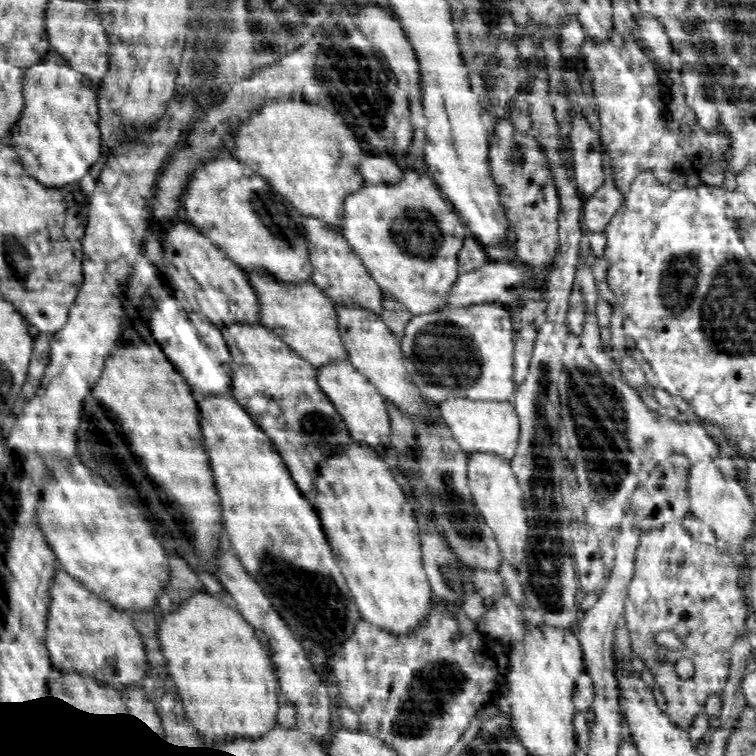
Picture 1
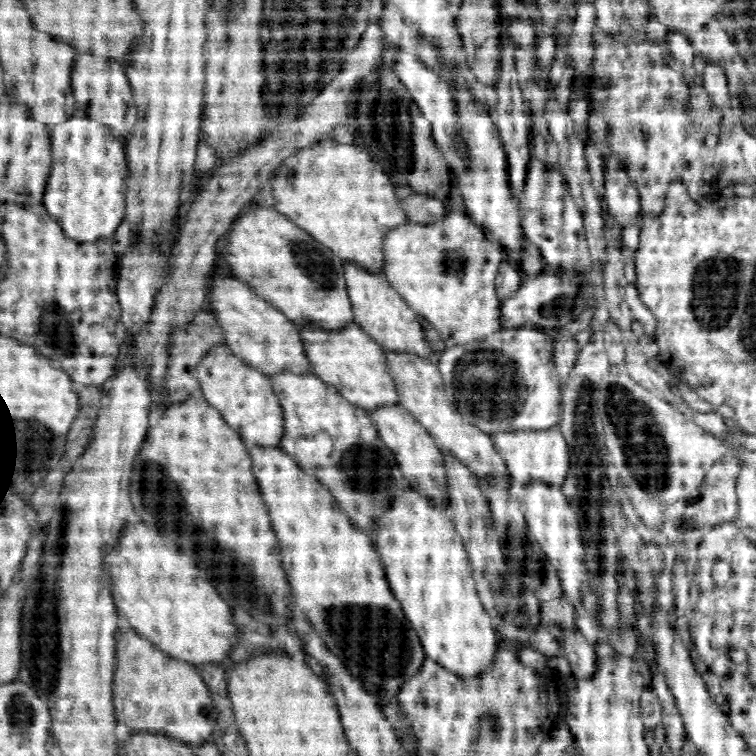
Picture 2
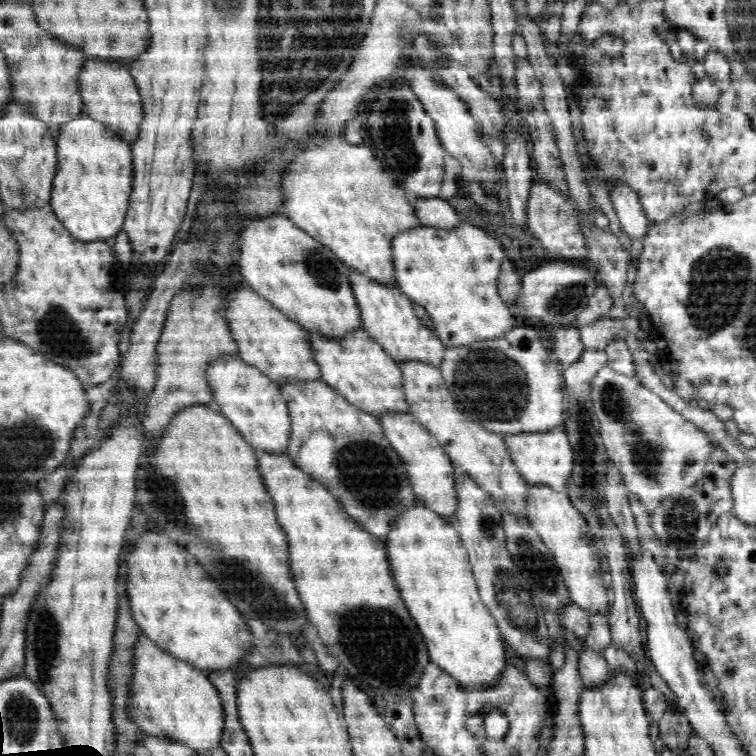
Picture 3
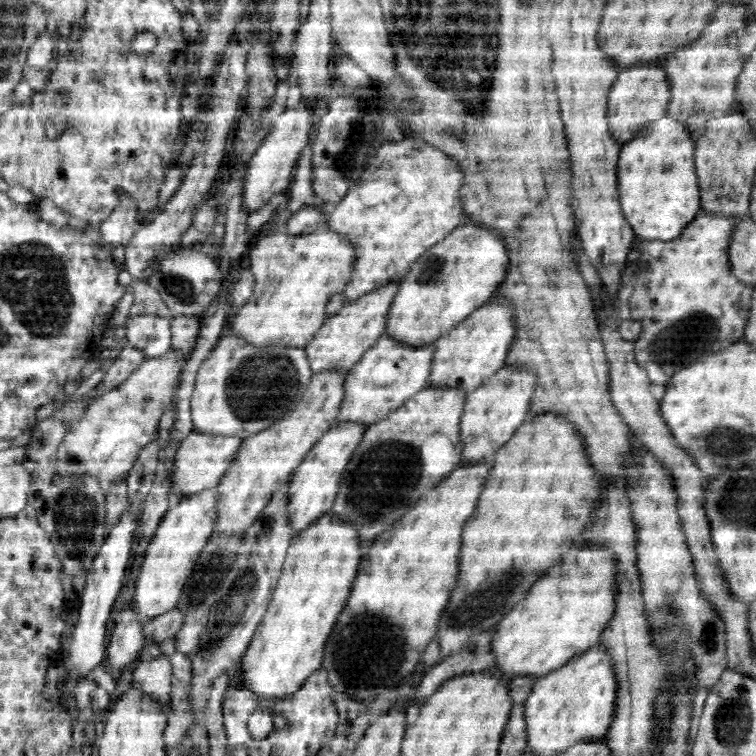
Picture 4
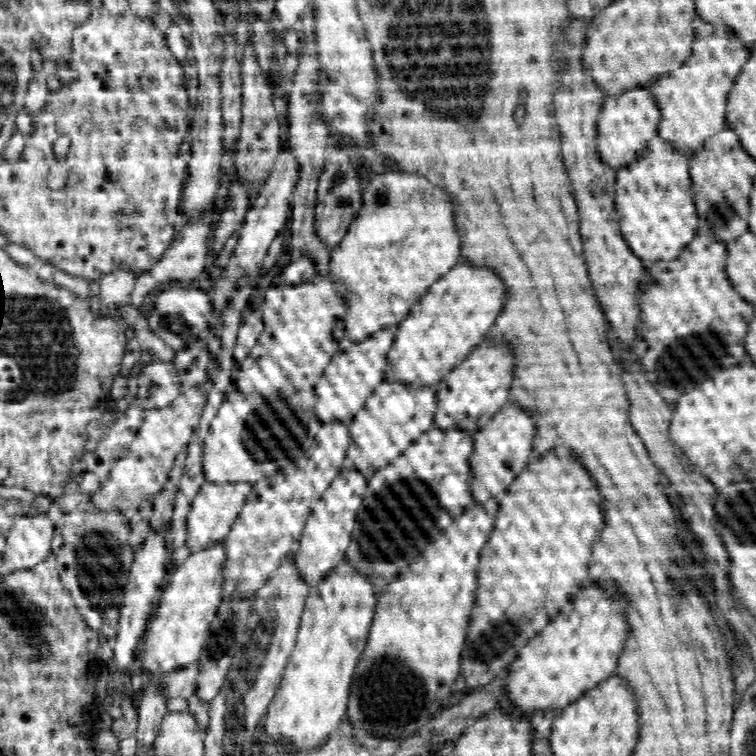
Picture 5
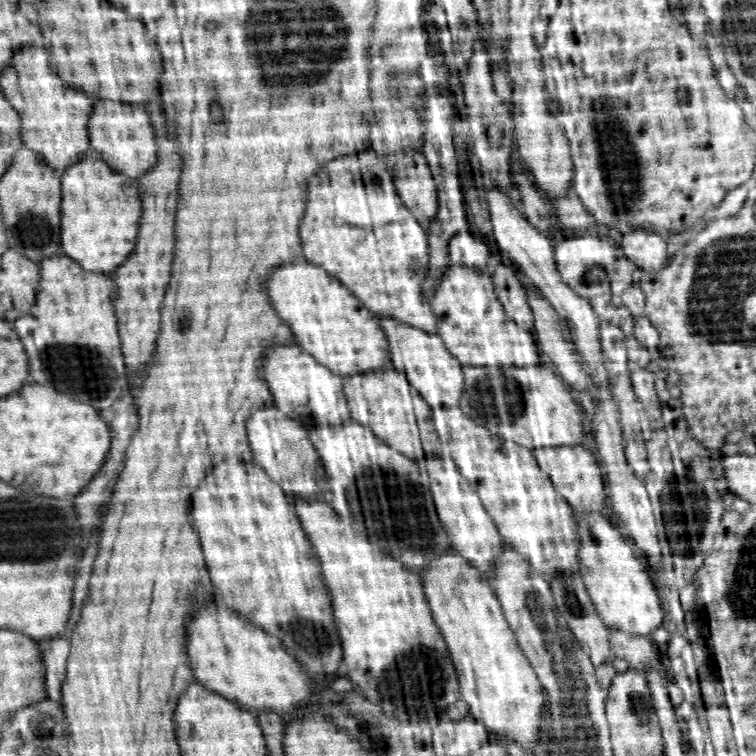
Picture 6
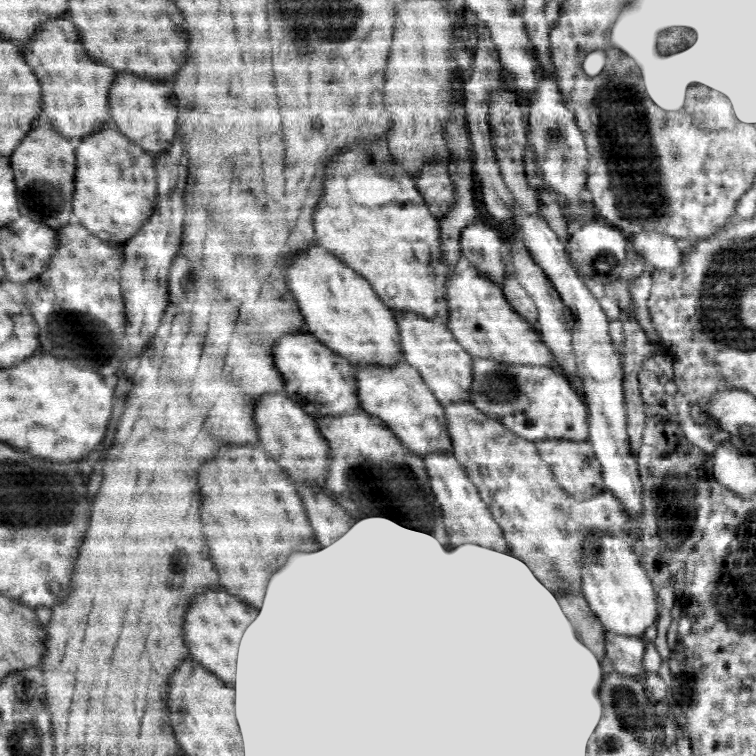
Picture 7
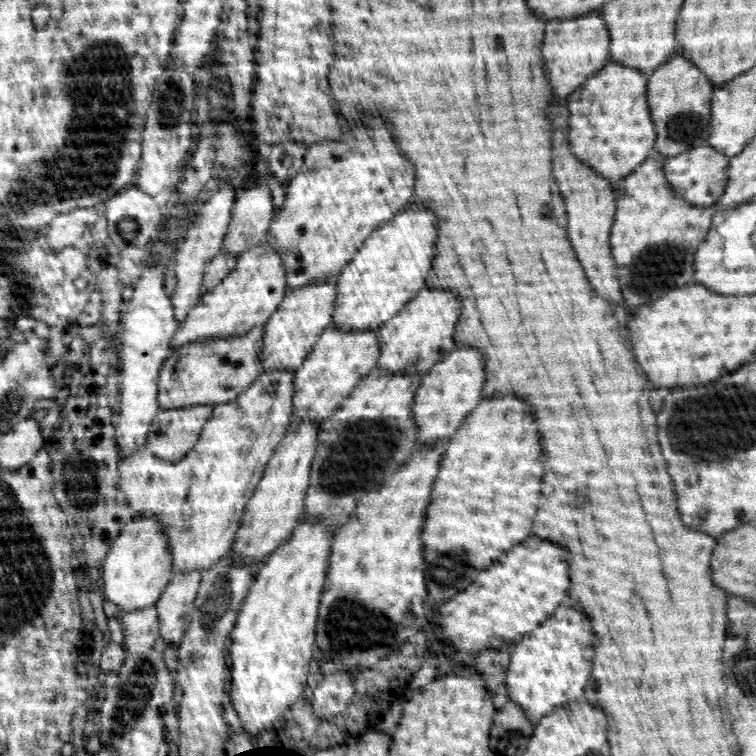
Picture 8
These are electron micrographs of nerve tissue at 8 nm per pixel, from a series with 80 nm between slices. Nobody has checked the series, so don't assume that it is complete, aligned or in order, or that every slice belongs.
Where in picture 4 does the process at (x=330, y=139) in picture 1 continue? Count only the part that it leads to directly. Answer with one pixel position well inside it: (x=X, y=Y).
(x=406, y=201)

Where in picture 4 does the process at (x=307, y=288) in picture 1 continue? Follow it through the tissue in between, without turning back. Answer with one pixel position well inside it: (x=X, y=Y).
(x=389, y=372)

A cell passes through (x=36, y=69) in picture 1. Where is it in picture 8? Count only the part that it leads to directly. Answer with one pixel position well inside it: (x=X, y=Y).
(x=610, y=130)

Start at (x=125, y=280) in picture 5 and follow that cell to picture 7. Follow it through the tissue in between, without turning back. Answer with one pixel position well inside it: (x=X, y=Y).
(x=659, y=250)

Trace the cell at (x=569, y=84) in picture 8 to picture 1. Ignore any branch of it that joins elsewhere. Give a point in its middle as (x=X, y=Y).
(x=76, y=31)

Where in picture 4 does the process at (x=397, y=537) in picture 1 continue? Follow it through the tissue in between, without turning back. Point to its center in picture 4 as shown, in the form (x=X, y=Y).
(x=320, y=564)

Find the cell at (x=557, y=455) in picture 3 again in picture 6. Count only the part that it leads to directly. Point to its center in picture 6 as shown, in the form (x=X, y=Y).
(x=575, y=469)

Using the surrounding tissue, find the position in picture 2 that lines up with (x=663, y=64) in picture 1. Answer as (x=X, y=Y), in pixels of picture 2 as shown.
(x=683, y=79)

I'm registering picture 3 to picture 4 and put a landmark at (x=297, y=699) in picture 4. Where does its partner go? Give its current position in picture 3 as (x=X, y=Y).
(x=458, y=699)

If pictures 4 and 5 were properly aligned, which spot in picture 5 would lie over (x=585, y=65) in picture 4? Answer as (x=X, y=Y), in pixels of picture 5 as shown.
(x=581, y=90)

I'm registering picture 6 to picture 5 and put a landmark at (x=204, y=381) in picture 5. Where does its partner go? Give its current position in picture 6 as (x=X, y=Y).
(x=561, y=342)

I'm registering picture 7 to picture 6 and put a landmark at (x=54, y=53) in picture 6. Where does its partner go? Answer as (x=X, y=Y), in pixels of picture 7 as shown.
(x=70, y=21)

